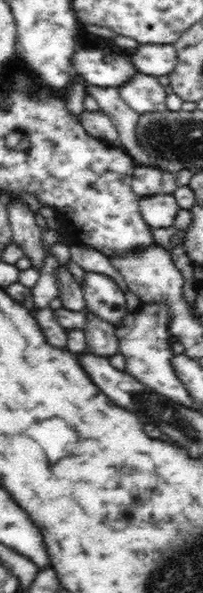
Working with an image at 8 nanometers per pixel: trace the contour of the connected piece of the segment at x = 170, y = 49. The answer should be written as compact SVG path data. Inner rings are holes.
M140 44L133 50L122 50L140 73L158 77L174 71L177 64L177 51L173 44Z

